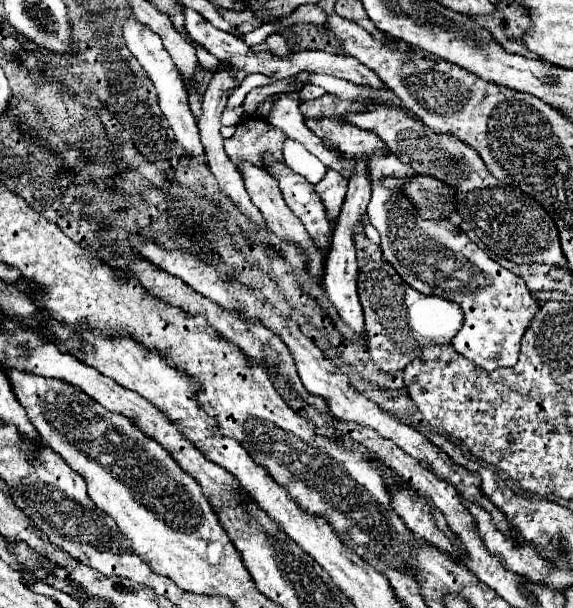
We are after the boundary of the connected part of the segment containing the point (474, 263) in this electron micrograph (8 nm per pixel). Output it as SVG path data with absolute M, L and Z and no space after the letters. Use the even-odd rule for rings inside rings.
M376 153L370 157L368 169L372 173L374 185L372 185L372 199L368 203L368 219L378 229L382 239L382 253L384 259L404 277L404 281L414 287L416 291L424 295L440 295L444 299L456 301L464 311L464 327L454 335L452 347L470 359L474 365L478 365L484 371L494 371L498 367L514 367L520 353L520 339L526 333L534 313L538 313L540 305L530 295L530 289L526 287L524 279L516 273L504 269L496 261L492 261L474 241L468 239L466 233L462 233L458 227L454 227L448 219L442 221L424 221L420 219L410 203L396 191L388 191L380 185L380 177L412 177L414 171L398 161L394 153Z

